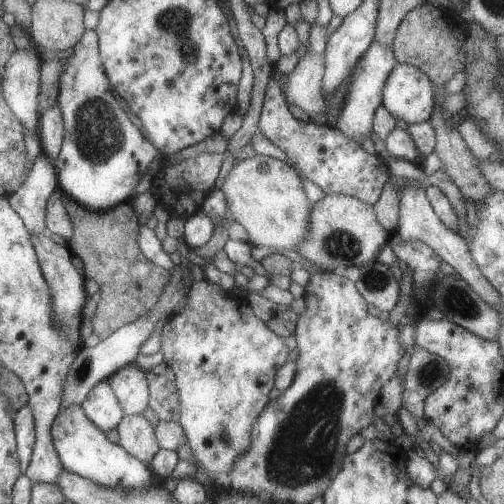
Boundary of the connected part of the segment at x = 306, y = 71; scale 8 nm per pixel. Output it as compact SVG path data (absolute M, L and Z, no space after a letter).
M311 24L306 51L288 74L282 94L289 106L295 106L305 114L324 114L326 103L321 90L323 80L323 53L329 38L326 26Z

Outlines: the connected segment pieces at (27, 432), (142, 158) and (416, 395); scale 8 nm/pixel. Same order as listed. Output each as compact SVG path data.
M26 404L25 406L17 409L12 421L16 438L19 470L23 474L25 472L25 468L27 468L27 464L29 464L33 443L35 442L35 424L33 424L31 408Z
M85 30L83 36L73 46L72 55L63 60L59 74L56 103L63 119L64 132L61 150L53 164L56 168L58 190L63 191L67 198L89 212L105 212L130 201L134 197L133 189L148 171L149 164L156 157L161 157L159 150L143 138L137 127L127 118L119 102L111 94L109 86L111 84L105 74L98 50L98 36L94 30Z
M416 345L409 356L407 366L409 370L402 381L401 405L413 421L424 416L426 396L445 382L445 378L449 376L449 368L439 356Z

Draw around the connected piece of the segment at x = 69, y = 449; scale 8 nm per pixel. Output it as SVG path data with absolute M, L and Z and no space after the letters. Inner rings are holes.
M71 404L67 408L60 408L51 424L50 435L63 469L71 471L89 482L95 482L105 488L121 486L125 490L147 488L153 484L153 476L151 476L149 467L133 458L131 454L127 454L127 451L119 446L118 442L109 441L100 428L87 420L81 404Z

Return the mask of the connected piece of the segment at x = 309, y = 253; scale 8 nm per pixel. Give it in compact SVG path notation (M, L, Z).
M330 194L312 203L311 214L307 218L307 236L303 238L301 244L297 244L296 252L301 258L313 262L319 268L339 273L340 269L346 266L362 265L364 262L375 258L381 248L388 243L390 235L391 232L384 230L376 221L371 205L365 204L365 202L361 202L359 199L353 197Z

